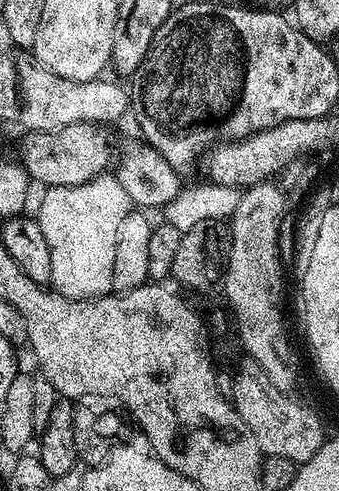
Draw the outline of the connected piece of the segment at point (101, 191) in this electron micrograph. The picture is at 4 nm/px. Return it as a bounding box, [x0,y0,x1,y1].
[37,173,132,292]

